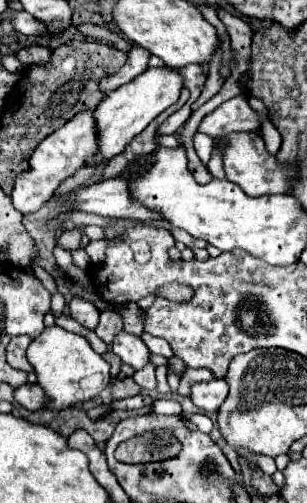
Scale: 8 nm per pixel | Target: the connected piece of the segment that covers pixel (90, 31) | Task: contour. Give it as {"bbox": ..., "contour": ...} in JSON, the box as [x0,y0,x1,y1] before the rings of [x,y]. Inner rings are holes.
{"bbox":[76,22,130,54],"contour":[[[84,22],[84,24],[78,24],[76,30],[78,30],[80,34],[84,34],[84,36],[94,38],[94,40],[106,40],[106,42],[112,42],[114,46],[118,46],[118,48],[120,48],[122,52],[126,52],[126,54],[128,54],[128,50],[130,50],[130,42],[128,42],[128,40],[120,38],[116,32],[110,32],[110,30],[102,28],[102,26],[98,26],[98,24]]]}

